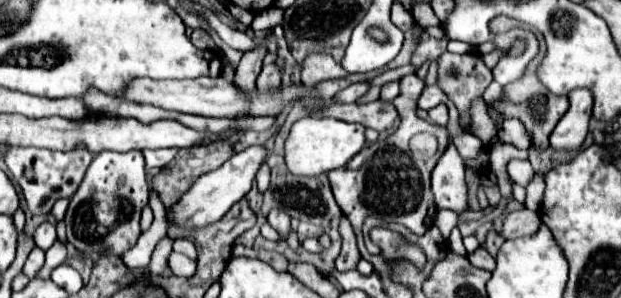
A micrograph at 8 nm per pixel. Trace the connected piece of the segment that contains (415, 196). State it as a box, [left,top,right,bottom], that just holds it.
[327,74,449,276]

